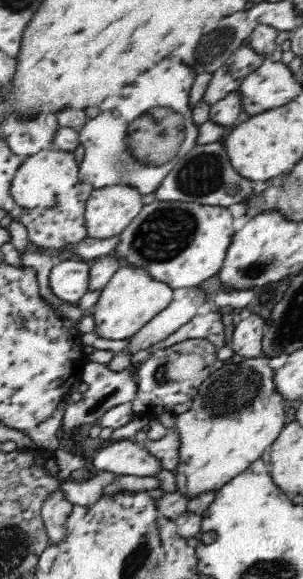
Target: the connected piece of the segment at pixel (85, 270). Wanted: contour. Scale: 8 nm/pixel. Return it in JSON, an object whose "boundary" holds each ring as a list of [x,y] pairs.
{"boundary":[[[64,260],[52,267],[49,285],[58,298],[74,303],[88,293],[89,279],[90,265],[85,260]]]}

